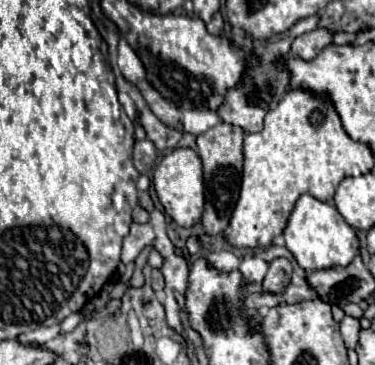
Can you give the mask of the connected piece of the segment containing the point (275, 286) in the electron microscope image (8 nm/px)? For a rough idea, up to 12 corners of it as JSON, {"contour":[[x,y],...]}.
{"contour":[[289,260],[269,264],[263,290],[279,294],[291,280]]}

